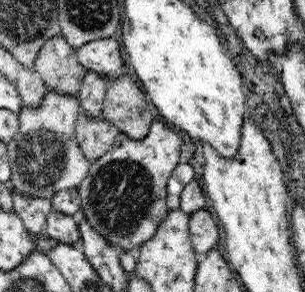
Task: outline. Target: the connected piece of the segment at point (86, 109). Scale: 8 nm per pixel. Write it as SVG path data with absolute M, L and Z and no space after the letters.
M87 71L77 94L77 100L81 104L80 111L83 111L83 114L87 114L91 118L101 116L108 84L109 79L99 77L95 72Z

